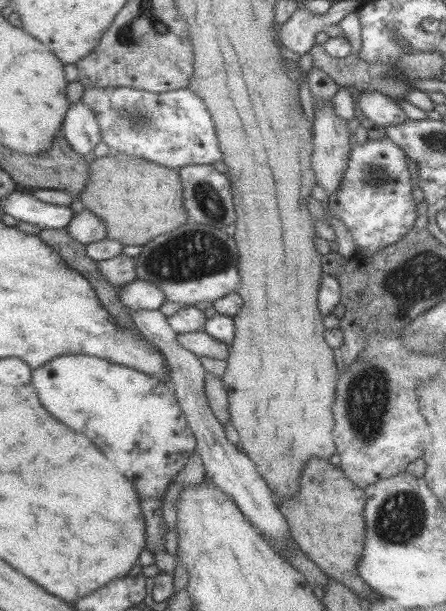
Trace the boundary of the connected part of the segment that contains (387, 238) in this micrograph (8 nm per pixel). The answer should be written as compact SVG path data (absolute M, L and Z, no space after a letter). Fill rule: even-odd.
M370 139L354 145L337 189L325 205L332 218L344 222L359 255L376 253L413 229L417 203L410 195L412 185L405 153L390 139Z

